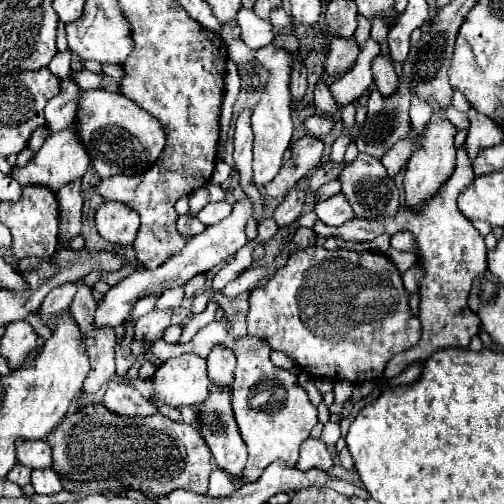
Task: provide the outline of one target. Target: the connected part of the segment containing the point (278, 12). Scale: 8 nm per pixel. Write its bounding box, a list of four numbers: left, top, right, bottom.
[272,8,294,34]

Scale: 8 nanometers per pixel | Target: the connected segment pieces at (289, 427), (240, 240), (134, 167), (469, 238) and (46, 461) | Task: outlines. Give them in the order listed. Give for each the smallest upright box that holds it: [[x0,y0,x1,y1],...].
[[224,336,318,482],[96,198,252,328],[74,90,166,178],[314,146,486,378],[16,440,52,468]]

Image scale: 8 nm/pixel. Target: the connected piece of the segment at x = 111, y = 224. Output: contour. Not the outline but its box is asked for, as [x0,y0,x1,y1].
[96,202,140,246]

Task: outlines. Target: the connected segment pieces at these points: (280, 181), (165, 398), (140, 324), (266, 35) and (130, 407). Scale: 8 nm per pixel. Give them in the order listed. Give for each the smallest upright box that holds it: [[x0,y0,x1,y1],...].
[[264,134,324,196],[154,354,210,408],[134,308,172,340],[238,8,276,50],[104,380,158,416]]

